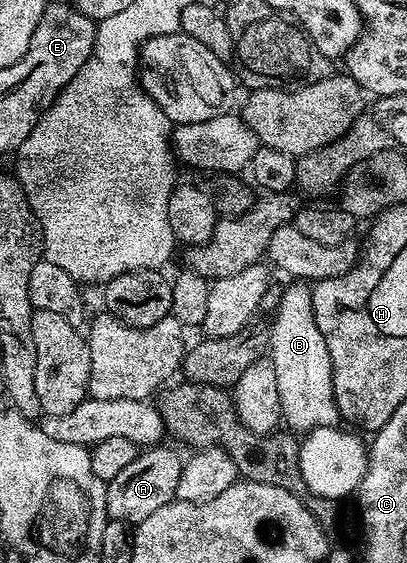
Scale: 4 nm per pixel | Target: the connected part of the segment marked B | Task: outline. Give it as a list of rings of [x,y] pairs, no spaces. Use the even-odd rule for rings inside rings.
[[[304,281],[289,284],[280,295],[280,304],[272,319],[272,332],[267,332],[266,343],[270,348],[283,422],[288,422],[293,432],[307,433],[316,427],[331,427],[337,422],[336,394],[332,384],[330,349],[326,349],[322,329],[318,329],[314,321],[312,287]]]

